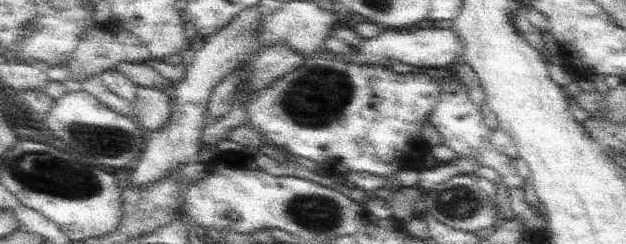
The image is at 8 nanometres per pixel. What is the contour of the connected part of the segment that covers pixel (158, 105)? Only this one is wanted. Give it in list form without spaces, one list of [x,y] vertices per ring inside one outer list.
[[[154,87],[136,89],[136,99],[133,103],[137,123],[144,131],[159,131],[170,120],[172,95]]]

